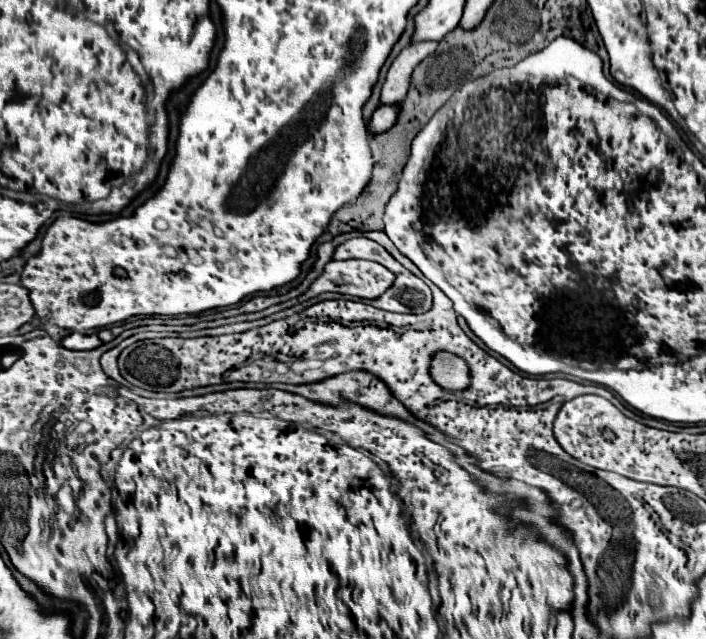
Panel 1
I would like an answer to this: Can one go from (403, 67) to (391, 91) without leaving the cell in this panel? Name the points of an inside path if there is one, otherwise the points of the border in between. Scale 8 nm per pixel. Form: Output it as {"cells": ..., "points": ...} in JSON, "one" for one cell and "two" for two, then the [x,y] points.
{"cells":"one","points":[[399,82]]}

